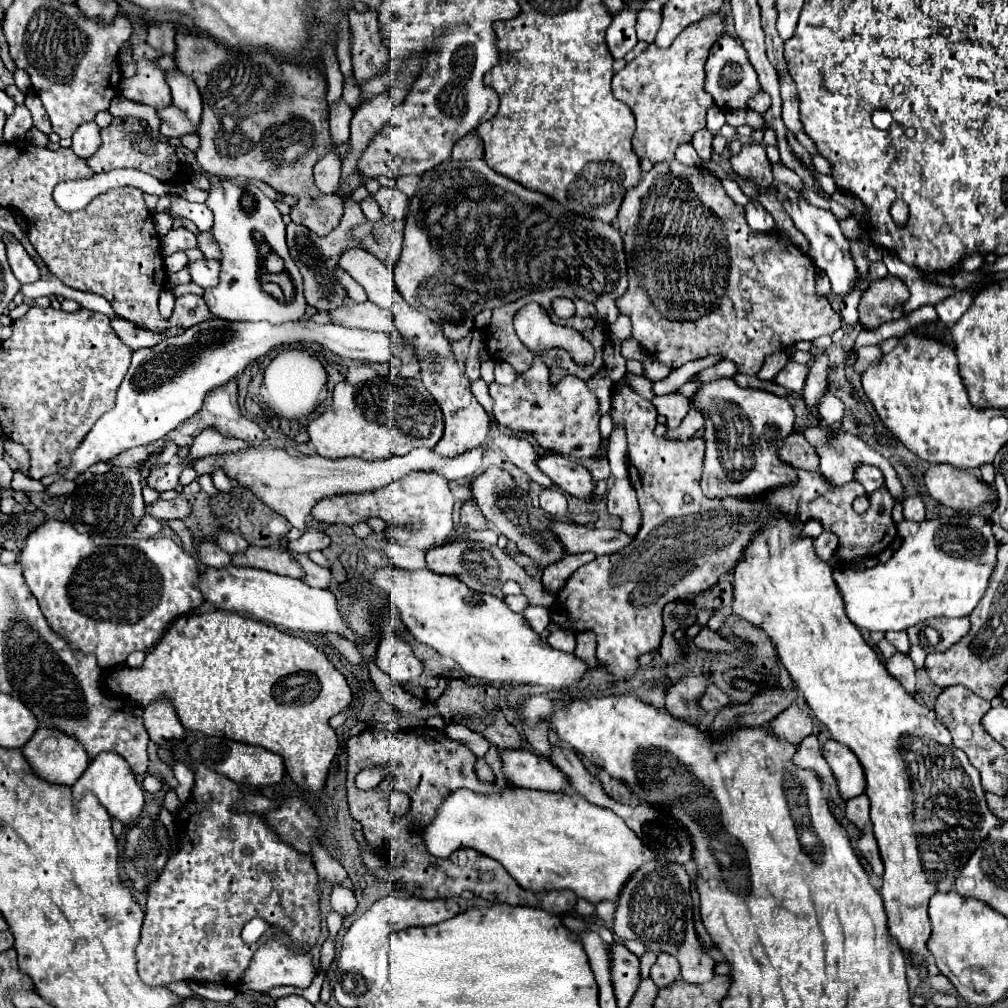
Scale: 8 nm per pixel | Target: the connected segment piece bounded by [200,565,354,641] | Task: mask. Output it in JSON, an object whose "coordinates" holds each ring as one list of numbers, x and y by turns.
{"coordinates":[[228,565,228,569,212,569,200,573,200,589,204,599,216,605,218,609,246,613,258,621,292,629,292,631,308,631,308,633,338,633,350,641,354,641,354,633,346,627,344,619,340,619,340,611,336,605,336,597,328,589,318,589,306,585,302,579,282,577,276,573,260,571,260,569,240,569]]}

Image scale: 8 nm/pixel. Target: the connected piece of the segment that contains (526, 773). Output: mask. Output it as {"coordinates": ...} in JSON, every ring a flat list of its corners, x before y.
{"coordinates":[[500,749,502,769,506,779,524,789,542,791,568,791,570,783,562,771,542,755,534,755,526,749]]}

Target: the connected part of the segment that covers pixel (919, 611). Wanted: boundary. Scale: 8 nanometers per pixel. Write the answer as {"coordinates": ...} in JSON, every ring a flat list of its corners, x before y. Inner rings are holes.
{"coordinates":[[936,517,936,519,924,519,920,523,914,521,902,521,898,523,898,535,904,539,902,547,892,555,890,561,878,563,872,569,836,569,834,581,838,589,844,595,846,601,846,613,852,619,856,627,864,627,868,631,902,631,908,629,920,621,932,619,932,617,966,617,972,613,972,609,978,605,978,601,984,597,988,589,988,581,992,575,992,569,996,567,996,553,998,553,998,541,992,533,992,523,982,517],[940,547,952,547,952,555,944,553]]}

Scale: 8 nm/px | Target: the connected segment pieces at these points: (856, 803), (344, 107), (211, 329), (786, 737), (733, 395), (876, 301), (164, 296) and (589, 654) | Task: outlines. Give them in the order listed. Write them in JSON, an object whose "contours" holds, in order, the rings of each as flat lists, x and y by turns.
{"contours":[[[860,795,860,797,854,797,854,799,848,799,846,801,846,817,852,825,856,825,858,829,864,829,870,821,870,801,866,795]],[[342,97,330,105,330,133,336,143,348,141,352,115,354,115,354,111,350,109,350,105]],[[210,319,190,327,178,337,170,337,152,349,140,349,132,353,132,365,118,389,116,407,104,413,82,441,80,449,72,455,70,469,84,473,98,461,108,461,118,453,148,445,162,439,166,433,176,429,182,421,200,411,202,401,214,387,226,385,238,377,246,365,266,355,270,349,280,345,314,341,340,357,350,357,370,363,386,363,390,357,414,357,414,347,406,347,400,333,394,337,362,329,346,329,340,325,320,325,314,321,294,321,284,325,272,323,234,323,224,319]],[[792,703,776,719,770,721,768,731,776,739,798,745,804,737,812,735,812,715,808,713,808,707,800,707,798,703]],[[718,379,700,387,692,397,692,407,702,409,706,419,706,457,700,485,708,497,760,497,778,485,796,481,796,469,788,467,776,455,776,449,794,431,794,411,786,397,776,397,762,389,742,389,732,379]],[[884,277,872,281,864,291,858,311,864,329,876,329,884,321,894,321,902,317,902,305,908,299,908,287,898,277]],[[164,289,160,293,160,313,162,313,162,317,168,319,172,315,172,309,174,309,174,293,172,293,172,289]],[[582,631,576,635,576,655,582,659,588,659,586,663,590,667,596,667,596,633,594,631]]]}

